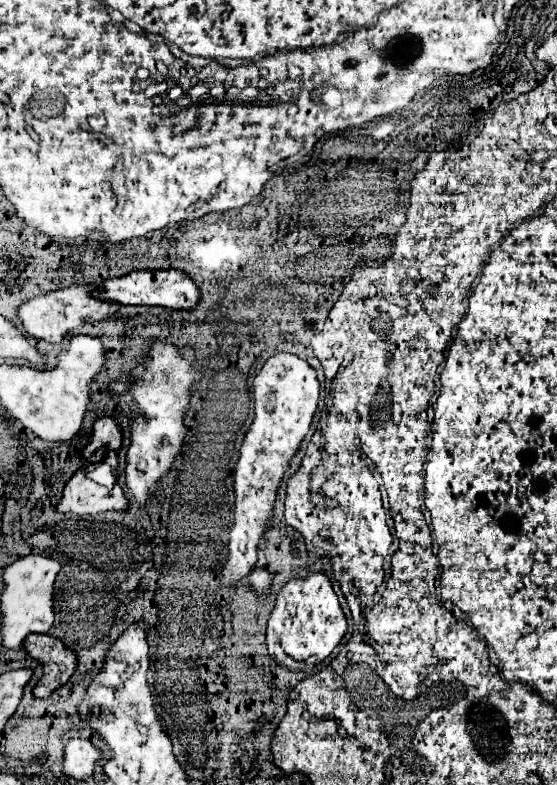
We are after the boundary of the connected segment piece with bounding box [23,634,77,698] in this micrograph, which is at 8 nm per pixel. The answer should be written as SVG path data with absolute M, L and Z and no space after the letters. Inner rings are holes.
M29 634L23 650L43 666L43 676L35 684L33 696L47 698L55 688L65 684L75 670L77 658L65 644L47 634Z

